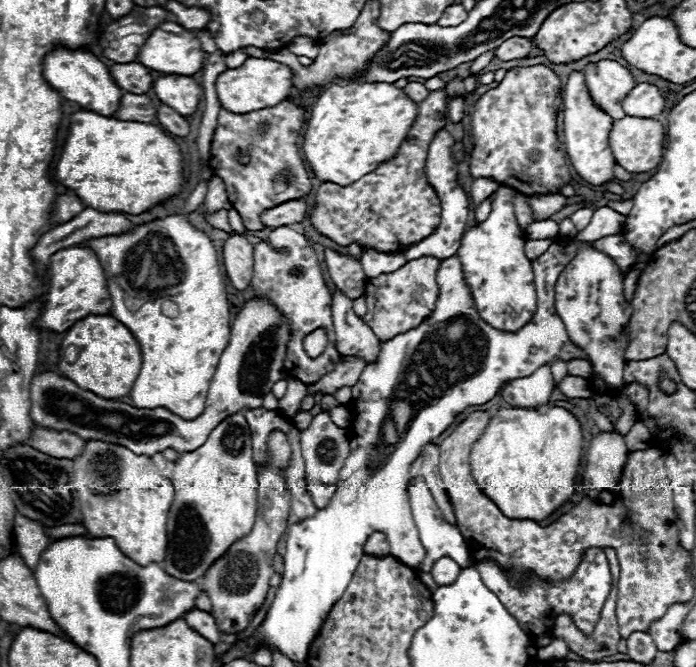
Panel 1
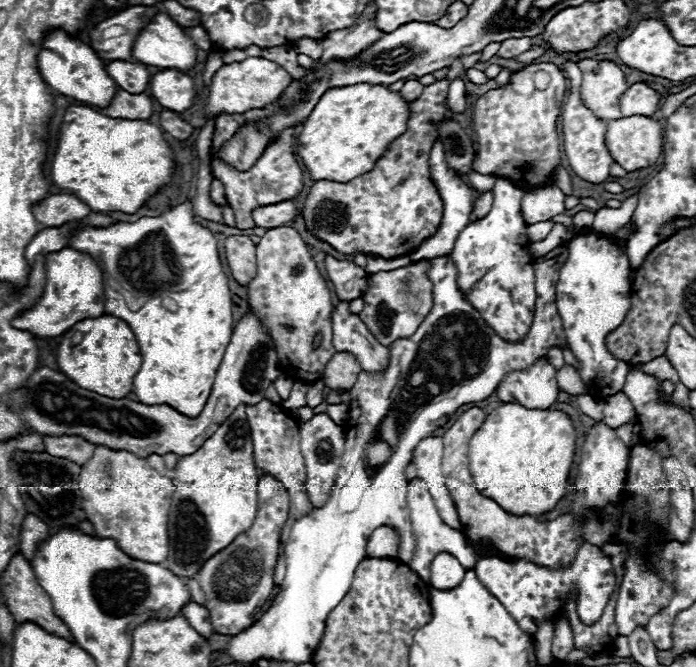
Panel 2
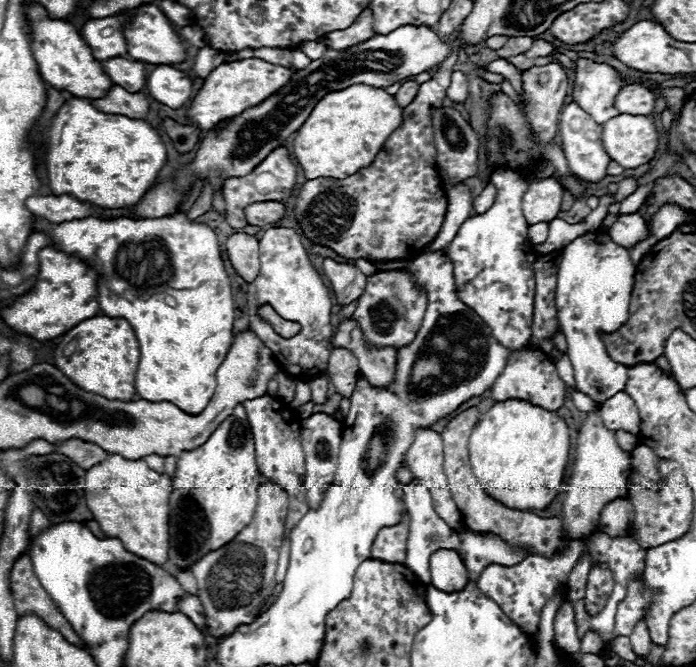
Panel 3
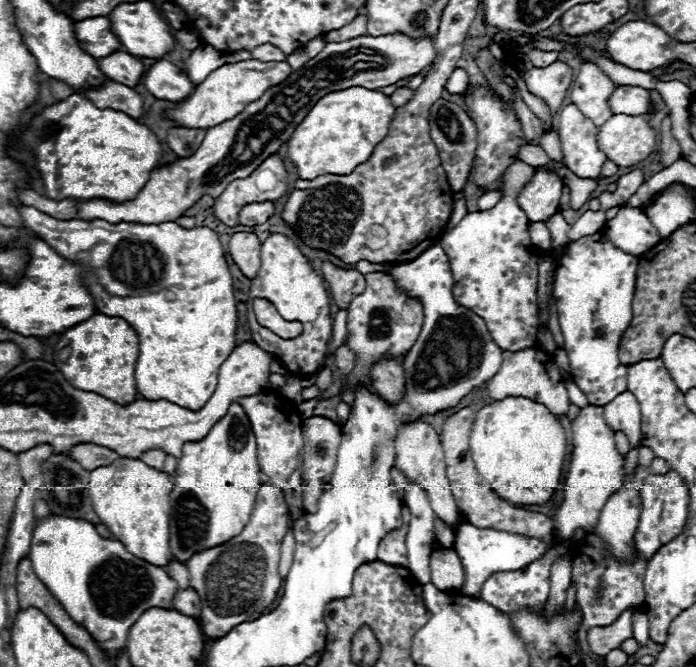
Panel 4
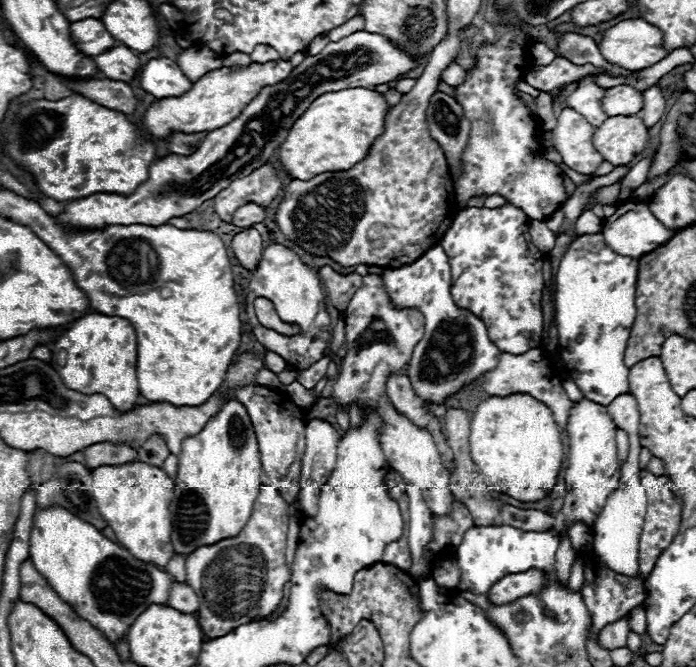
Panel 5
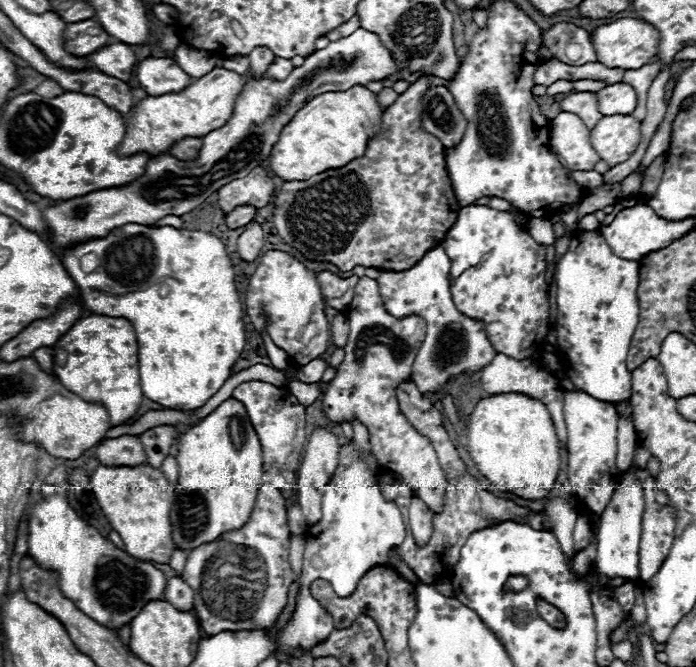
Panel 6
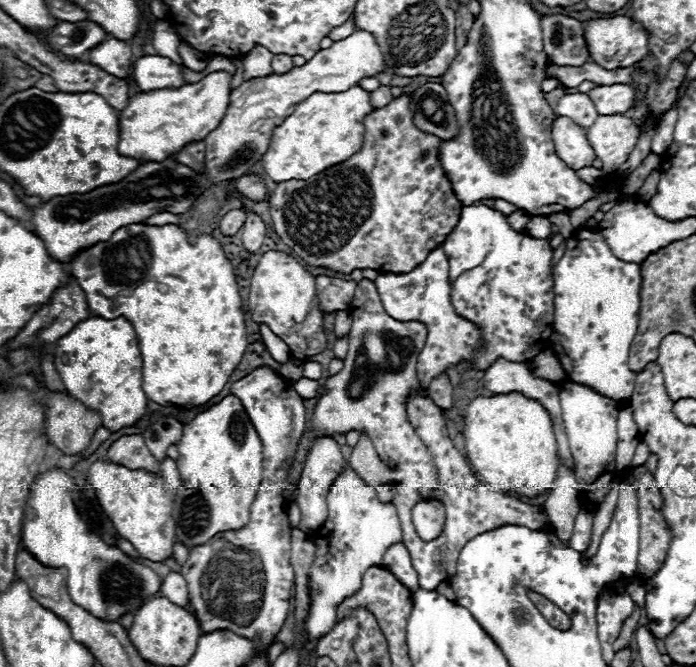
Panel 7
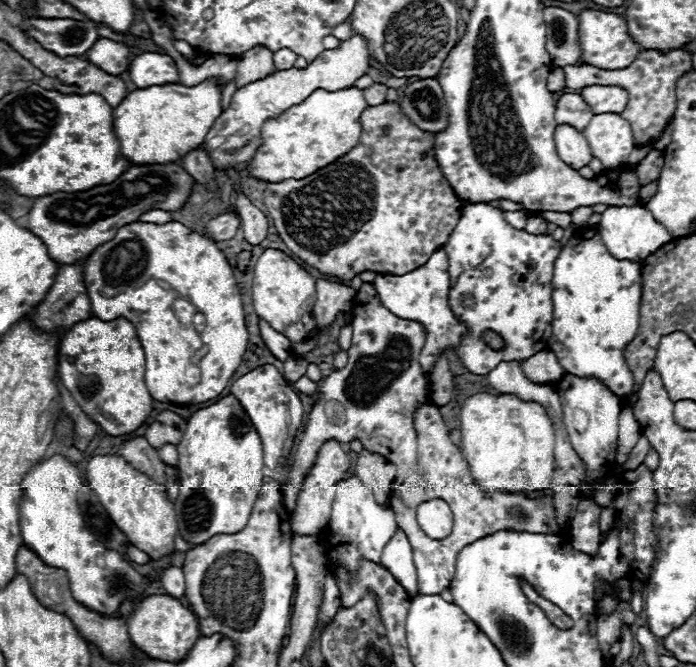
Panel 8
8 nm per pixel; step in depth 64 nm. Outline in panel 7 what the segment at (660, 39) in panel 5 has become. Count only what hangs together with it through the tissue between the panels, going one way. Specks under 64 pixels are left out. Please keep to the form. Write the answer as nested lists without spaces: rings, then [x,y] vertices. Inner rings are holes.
[[[626,16],[616,18],[596,18],[584,28],[584,38],[590,50],[590,60],[602,64],[602,68],[630,68],[648,56],[648,32]]]

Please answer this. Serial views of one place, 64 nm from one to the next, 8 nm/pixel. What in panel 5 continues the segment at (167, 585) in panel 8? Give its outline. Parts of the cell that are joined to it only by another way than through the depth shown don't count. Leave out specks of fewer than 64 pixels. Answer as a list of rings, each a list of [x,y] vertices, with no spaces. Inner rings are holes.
[[[174,582],[172,590],[170,590],[170,606],[184,614],[196,614],[200,608],[200,600],[198,600],[194,588],[190,588],[188,584]]]

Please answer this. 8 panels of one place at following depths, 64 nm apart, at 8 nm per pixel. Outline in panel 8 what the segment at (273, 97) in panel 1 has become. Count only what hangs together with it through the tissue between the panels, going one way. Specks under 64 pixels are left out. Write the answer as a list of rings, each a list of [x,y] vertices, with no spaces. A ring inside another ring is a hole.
[[[282,48],[274,54],[274,66],[276,70],[288,70],[294,66],[294,60],[296,60],[296,54],[290,52],[288,48]],[[214,78],[196,86],[164,84],[138,88],[114,108],[114,132],[120,142],[120,154],[132,164],[174,162],[190,152],[190,148],[204,142],[208,130],[222,112],[222,86]]]

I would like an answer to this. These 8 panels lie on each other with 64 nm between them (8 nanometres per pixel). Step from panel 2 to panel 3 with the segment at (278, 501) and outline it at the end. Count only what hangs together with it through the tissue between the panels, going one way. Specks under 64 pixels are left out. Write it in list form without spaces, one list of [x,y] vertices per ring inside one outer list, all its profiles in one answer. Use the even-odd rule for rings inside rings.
[[[266,482],[258,488],[258,504],[254,518],[248,528],[244,528],[230,544],[208,552],[198,564],[194,564],[192,574],[198,582],[198,598],[204,606],[208,620],[208,634],[228,636],[238,626],[250,624],[260,614],[266,598],[272,596],[276,580],[276,562],[278,552],[284,540],[284,522],[288,512],[288,492],[272,482]],[[236,546],[246,546],[254,550],[234,550]],[[254,610],[254,614],[250,614]]]

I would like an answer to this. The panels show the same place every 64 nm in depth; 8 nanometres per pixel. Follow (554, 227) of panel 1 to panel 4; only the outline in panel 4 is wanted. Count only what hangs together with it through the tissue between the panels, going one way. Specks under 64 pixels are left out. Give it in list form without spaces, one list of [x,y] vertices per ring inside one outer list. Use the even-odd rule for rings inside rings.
[[[530,222],[530,238],[534,246],[548,250],[548,228],[544,222]]]

